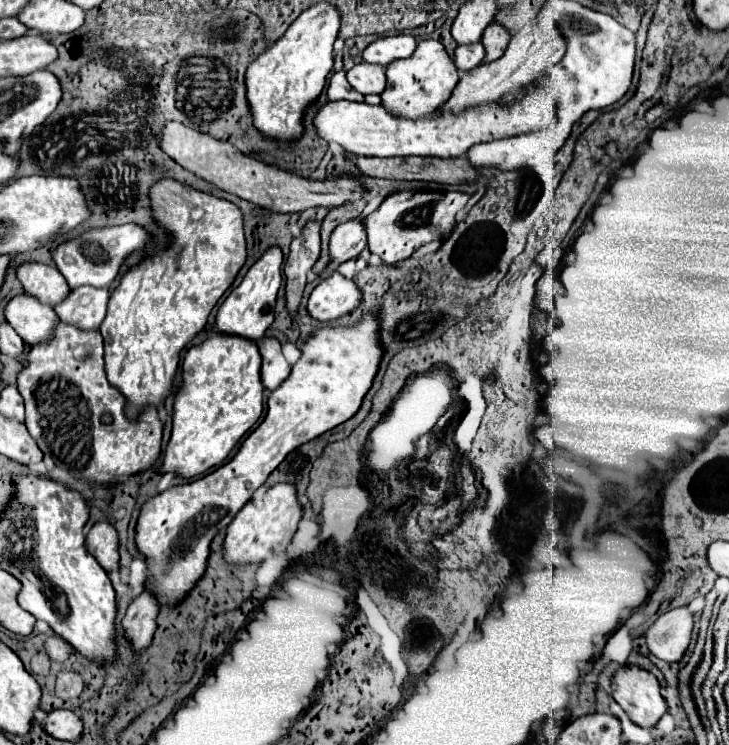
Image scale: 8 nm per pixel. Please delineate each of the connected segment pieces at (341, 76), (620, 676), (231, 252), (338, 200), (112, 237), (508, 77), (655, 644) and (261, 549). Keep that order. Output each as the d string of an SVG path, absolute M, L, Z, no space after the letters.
M342 70L336 72L330 78L326 96L328 96L328 100L356 100L356 102L362 102L364 100L364 96L360 96L356 90L352 90L352 86L348 84L346 74Z
M628 666L614 674L612 698L622 706L628 718L642 728L654 728L668 712L658 680L638 666Z
M162 178L150 190L152 208L156 220L174 236L166 252L154 254L150 260L130 268L118 288L112 292L108 302L108 314L100 326L104 336L104 360L108 382L120 390L126 398L124 412L130 420L136 420L146 406L164 404L172 394L174 376L180 364L180 352L186 344L200 332L220 300L220 296L230 288L238 270L246 260L246 240L242 230L242 212L236 204L182 186L174 178Z
M168 122L164 128L164 134L160 138L162 150L176 160L182 168L194 172L196 176L208 180L210 184L244 198L248 202L254 202L262 208L274 210L274 212L304 212L306 208L312 206L326 206L334 208L344 202L350 202L350 192L362 192L362 184L358 180L352 180L348 176L342 176L338 180L306 180L296 174L284 172L278 166L268 166L260 160L254 160L250 156L244 156L238 152L234 146L226 142L218 142L208 134L196 132L184 124L178 122Z
M122 224L122 226L110 226L110 228L98 228L84 232L80 238L74 238L70 242L64 242L54 252L56 268L62 272L70 288L78 286L94 286L94 288L110 288L116 280L116 274L120 272L120 266L126 262L126 258L142 250L152 240L152 234L138 224Z
M538 16L534 22L534 28L532 26L520 28L518 32L512 34L510 44L508 44L506 52L502 54L502 58L498 58L494 62L486 62L474 70L464 72L460 82L456 84L452 96L448 98L448 102L444 102L442 108L438 108L438 112L460 114L474 106L492 104L494 100L502 98L504 94L516 92L516 90L524 88L526 84L534 82L548 66L558 64L562 60L564 52L566 52L566 44L564 44L564 38L560 36L560 30L556 28L556 22L548 16Z
M680 606L668 614L662 614L646 632L650 652L662 660L678 662L690 644L692 626L694 614L688 606Z
M278 484L266 490L264 504L258 508L248 502L228 524L226 538L222 542L222 558L228 564L260 564L268 556L278 556L288 550L292 536L296 534L298 522L302 518L302 508L296 500L296 490L292 484Z

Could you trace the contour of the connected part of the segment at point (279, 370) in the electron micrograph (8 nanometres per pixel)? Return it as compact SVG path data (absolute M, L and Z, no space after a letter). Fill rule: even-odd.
M262 338L258 342L262 354L262 384L268 390L276 390L290 374L290 366L282 356L280 342L276 338Z

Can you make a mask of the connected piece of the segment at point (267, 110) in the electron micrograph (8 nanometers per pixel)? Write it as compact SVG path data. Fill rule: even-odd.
M318 2L304 10L286 34L248 66L246 90L254 126L266 136L294 140L302 134L302 114L318 98L334 66L334 42L340 32L340 22L342 12L338 6Z

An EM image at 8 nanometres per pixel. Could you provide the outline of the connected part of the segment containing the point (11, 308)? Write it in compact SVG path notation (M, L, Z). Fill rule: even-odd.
M28 294L14 296L8 302L6 320L28 346L48 342L60 322L60 318L54 314L50 306L38 302Z

